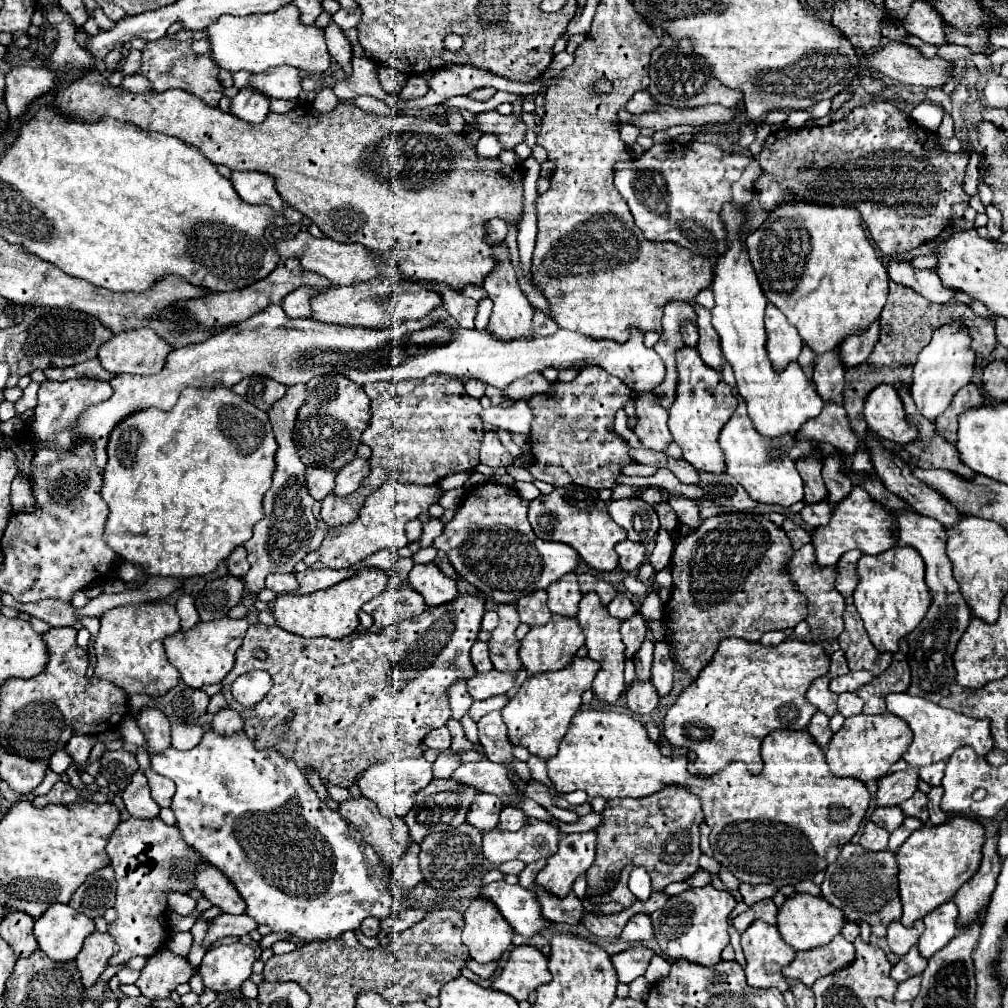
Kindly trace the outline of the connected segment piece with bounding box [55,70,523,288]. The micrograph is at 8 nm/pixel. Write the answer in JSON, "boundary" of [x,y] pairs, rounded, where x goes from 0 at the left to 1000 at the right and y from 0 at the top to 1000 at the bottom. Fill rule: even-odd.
{"boundary":[[[88,69],[84,71],[82,75],[70,79],[64,87],[61,87],[55,95],[55,105],[68,113],[68,115],[74,115],[74,117],[80,117],[80,119],[86,119],[86,121],[94,121],[96,117],[104,117],[104,115],[110,115],[110,117],[116,117],[116,119],[122,119],[122,121],[130,121],[130,123],[136,123],[140,129],[148,129],[148,131],[162,131],[166,135],[174,135],[178,139],[182,139],[184,143],[189,143],[193,145],[207,161],[211,163],[223,163],[227,165],[229,169],[255,169],[255,171],[263,171],[267,175],[273,177],[275,181],[275,188],[277,192],[281,194],[283,200],[287,200],[287,204],[291,204],[293,208],[297,208],[299,212],[307,214],[311,218],[311,222],[314,222],[320,232],[324,236],[330,236],[334,240],[356,240],[360,242],[364,248],[368,248],[370,252],[376,252],[376,256],[380,256],[380,260],[388,260],[392,264],[396,264],[400,268],[400,272],[404,272],[406,276],[410,278],[426,278],[426,280],[441,280],[443,284],[447,286],[459,286],[461,282],[477,282],[479,276],[489,268],[491,260],[487,256],[487,244],[481,240],[481,230],[479,230],[479,220],[487,218],[487,216],[499,216],[501,220],[515,220],[517,218],[517,212],[519,212],[519,167],[507,167],[507,165],[501,165],[495,161],[495,157],[473,157],[471,155],[471,147],[463,145],[459,141],[459,135],[457,133],[451,133],[447,131],[445,123],[438,125],[434,121],[428,121],[428,119],[416,119],[416,117],[404,117],[404,115],[380,115],[380,113],[370,113],[370,111],[362,111],[358,107],[354,107],[352,103],[348,101],[336,101],[326,113],[316,113],[309,103],[295,103],[289,111],[283,111],[283,113],[273,113],[273,111],[267,111],[265,117],[259,121],[259,123],[249,123],[249,121],[241,121],[239,117],[233,117],[231,113],[227,111],[219,111],[217,107],[211,107],[211,105],[205,105],[199,97],[193,97],[191,93],[184,91],[184,89],[166,89],[162,93],[156,93],[156,91],[142,91],[140,95],[138,93],[132,93],[128,89],[118,89],[118,87],[112,87],[106,79],[106,75],[98,69]],[[382,163],[408,163],[408,165],[418,165],[418,163],[447,163],[447,169],[441,169],[441,171],[430,171],[428,175],[420,175],[416,171],[410,171],[410,169],[398,169],[398,173],[394,177],[382,177]]]}

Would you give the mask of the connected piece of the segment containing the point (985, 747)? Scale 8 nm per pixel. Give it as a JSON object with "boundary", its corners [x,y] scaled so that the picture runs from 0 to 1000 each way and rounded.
{"boundary":[[[900,687],[882,688],[878,696],[880,696],[880,704],[896,712],[908,728],[902,744],[896,748],[896,754],[900,754],[900,758],[904,760],[914,762],[932,754],[939,754],[953,740],[963,740],[971,750],[977,750],[985,742],[985,732],[983,732],[979,714],[967,714],[967,712],[955,710],[941,702],[934,702],[932,698],[920,696],[912,690],[904,690]]]}

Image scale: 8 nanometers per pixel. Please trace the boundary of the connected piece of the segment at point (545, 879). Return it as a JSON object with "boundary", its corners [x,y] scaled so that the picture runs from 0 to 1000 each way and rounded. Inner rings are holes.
{"boundary":[[[590,823],[561,827],[555,833],[555,843],[543,853],[543,859],[533,867],[531,877],[559,891],[566,885],[570,871],[586,861],[588,853]]]}

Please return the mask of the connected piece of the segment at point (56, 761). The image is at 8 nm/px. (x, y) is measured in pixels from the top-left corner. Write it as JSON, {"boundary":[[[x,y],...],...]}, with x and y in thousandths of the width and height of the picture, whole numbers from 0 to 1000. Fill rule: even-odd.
{"boundary":[[[57,744],[57,746],[51,750],[51,754],[49,754],[49,762],[51,762],[53,766],[57,766],[57,768],[63,768],[70,756],[72,756],[72,754],[70,754],[70,750],[68,750],[64,744]]]}

